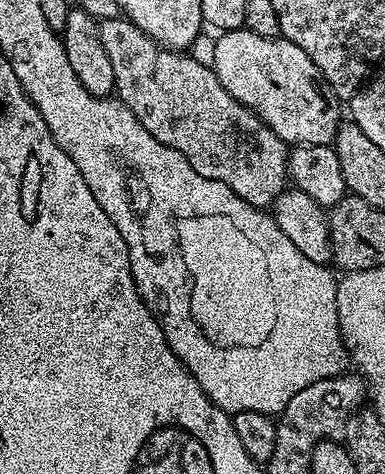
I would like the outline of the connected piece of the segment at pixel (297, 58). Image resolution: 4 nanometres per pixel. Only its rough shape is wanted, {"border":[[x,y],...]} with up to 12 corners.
{"border":[[215,38],[228,96],[291,147],[329,146],[344,114],[304,48]]}

